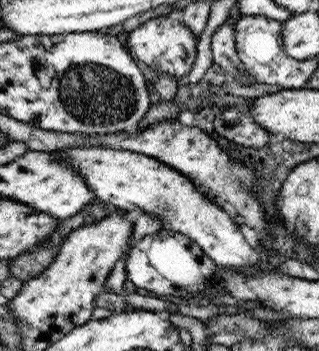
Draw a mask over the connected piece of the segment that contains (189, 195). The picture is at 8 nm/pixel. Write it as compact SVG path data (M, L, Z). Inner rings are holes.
M76 146L52 152L57 157L61 157L69 167L73 167L80 174L80 177L86 181L86 186L90 188L90 192L94 192L96 198L101 199L102 202L107 204L110 203L116 206L116 208L121 208L127 213L133 212L136 215L150 214L152 218L161 221L164 230L181 233L193 243L196 243L208 255L208 258L212 259L212 262L217 267L230 267L244 271L250 266L258 268L260 255L244 239L240 232L240 222L238 219L232 218L218 205L210 202L204 194L196 189L193 181L190 181L186 175L172 168L167 163L165 164L156 158L148 157L148 155L108 146Z

